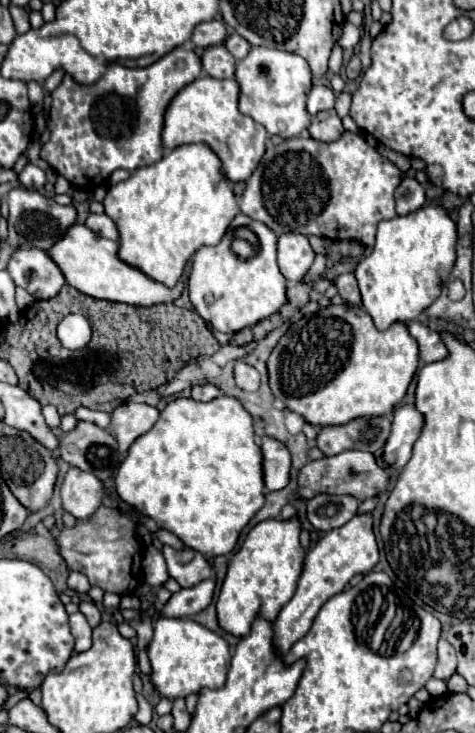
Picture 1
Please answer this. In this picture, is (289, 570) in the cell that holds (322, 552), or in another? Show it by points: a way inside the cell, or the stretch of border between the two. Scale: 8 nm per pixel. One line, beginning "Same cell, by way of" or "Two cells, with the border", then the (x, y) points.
Two cells, with the border (274, 621), (278, 617), (280, 610), (290, 601), (290, 598), (292, 598), (293, 593), (296, 591), (297, 581), (300, 579), (307, 551)

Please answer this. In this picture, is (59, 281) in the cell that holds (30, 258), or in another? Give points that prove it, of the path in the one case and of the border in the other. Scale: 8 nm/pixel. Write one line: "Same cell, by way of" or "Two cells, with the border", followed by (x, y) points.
Same cell, by way of (47, 266)

